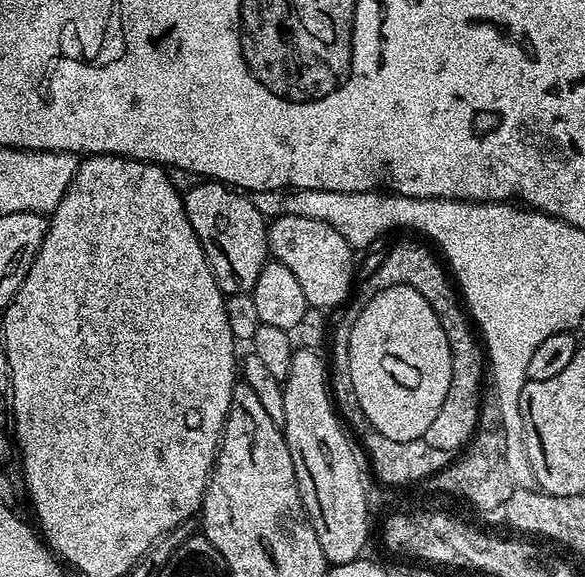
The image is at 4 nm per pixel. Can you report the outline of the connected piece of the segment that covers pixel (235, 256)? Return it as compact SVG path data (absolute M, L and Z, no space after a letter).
M208 179L196 183L183 193L187 219L191 219L222 293L252 293L259 271L271 257L267 218L255 211L252 196L244 192Z

